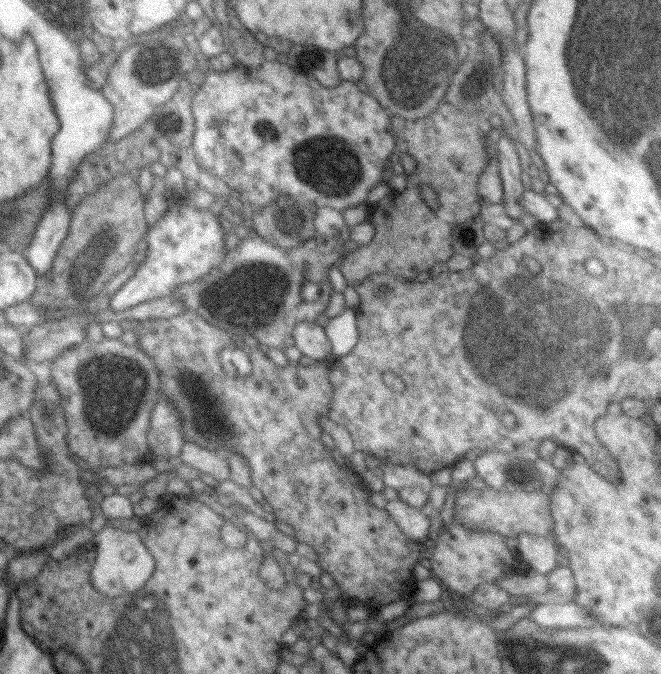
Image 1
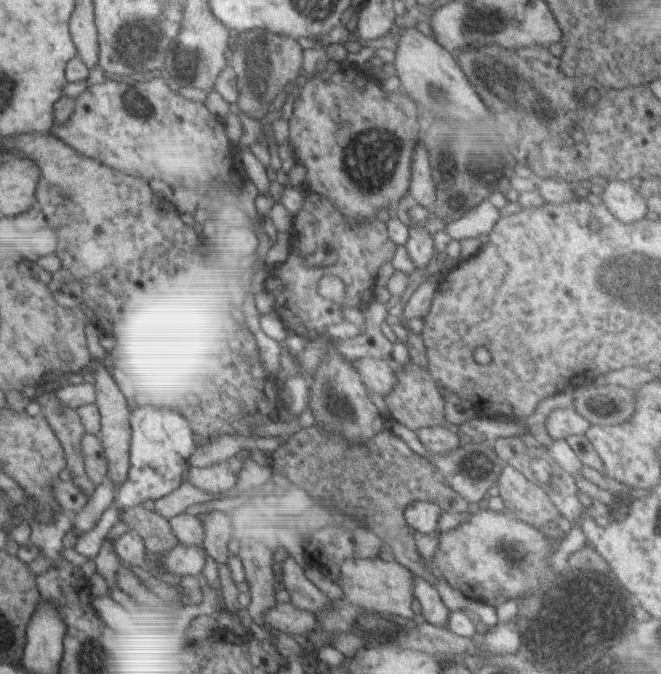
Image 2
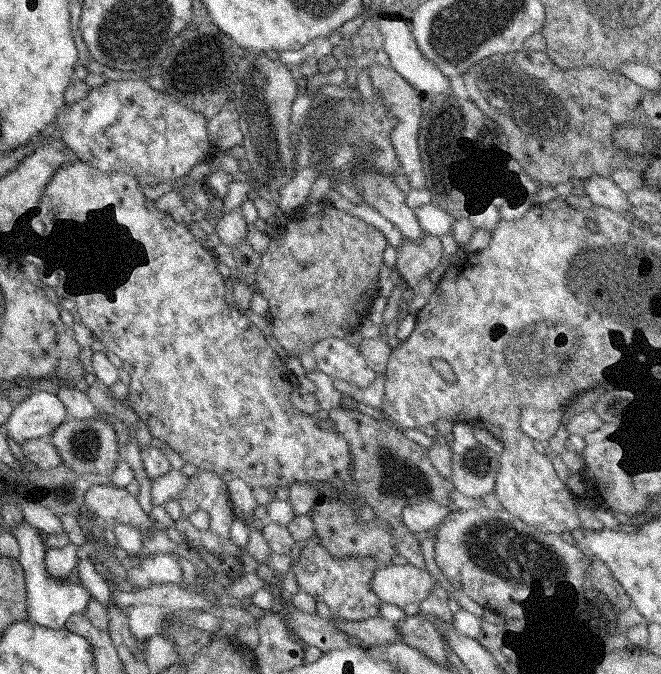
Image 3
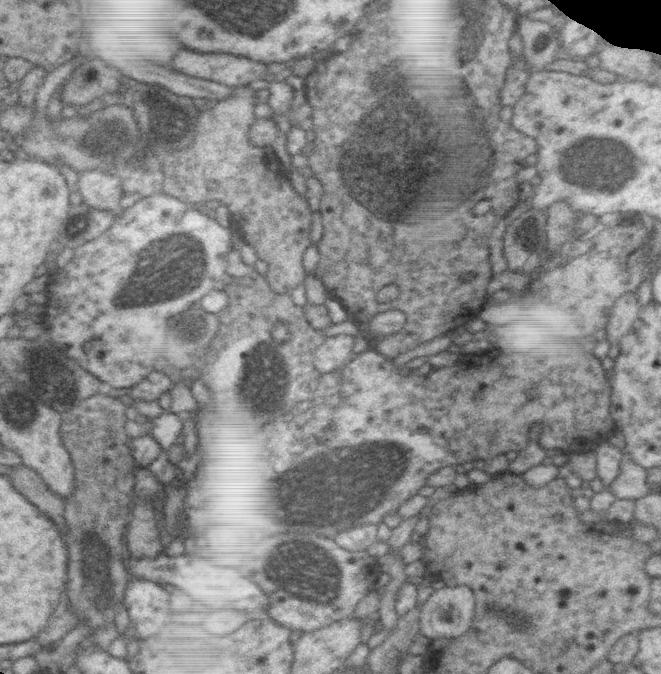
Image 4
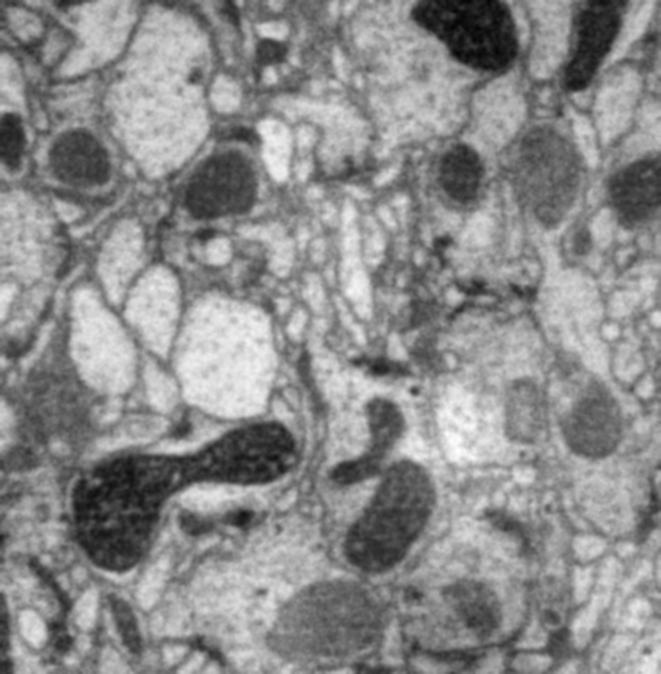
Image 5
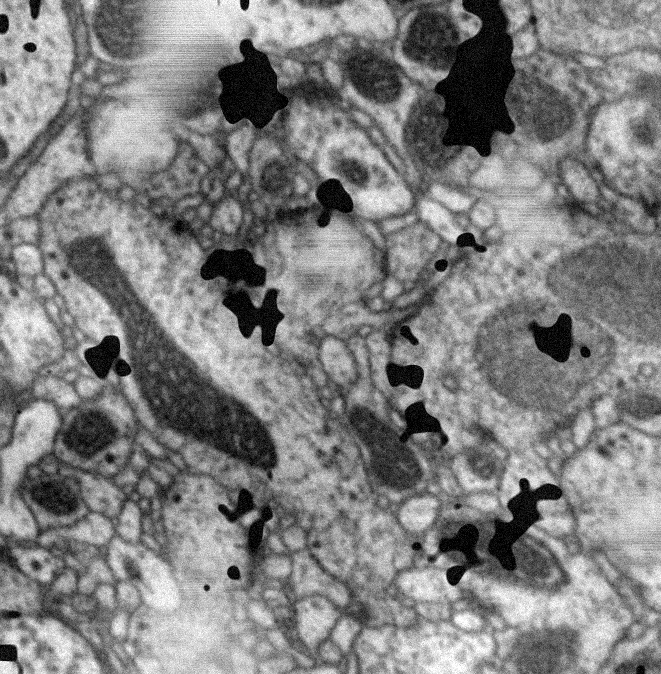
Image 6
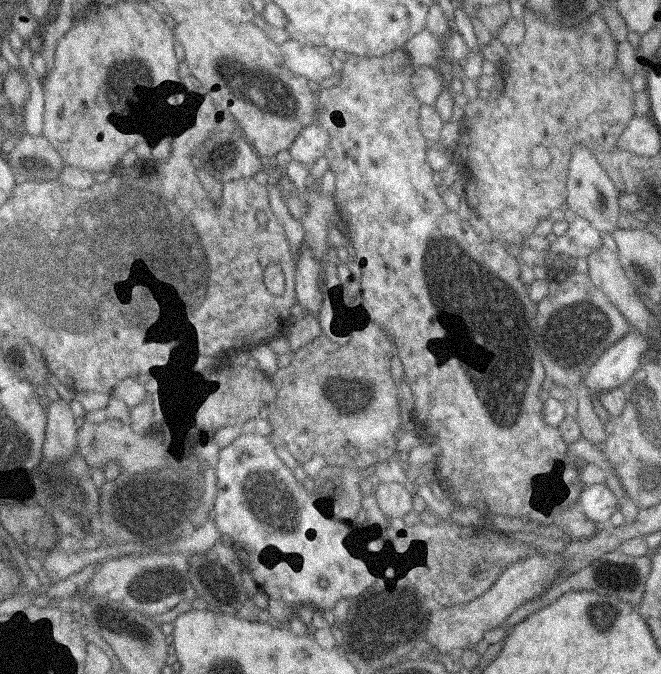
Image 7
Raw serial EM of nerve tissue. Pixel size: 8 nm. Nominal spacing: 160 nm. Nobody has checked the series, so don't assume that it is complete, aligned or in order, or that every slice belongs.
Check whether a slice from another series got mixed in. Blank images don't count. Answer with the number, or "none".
5

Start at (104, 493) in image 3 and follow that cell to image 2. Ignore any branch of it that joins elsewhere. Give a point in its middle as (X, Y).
(159, 537)

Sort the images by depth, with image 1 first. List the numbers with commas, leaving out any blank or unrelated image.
1, 4, 7, 6, 3, 2

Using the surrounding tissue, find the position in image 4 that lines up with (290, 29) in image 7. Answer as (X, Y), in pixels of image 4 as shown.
(641, 323)

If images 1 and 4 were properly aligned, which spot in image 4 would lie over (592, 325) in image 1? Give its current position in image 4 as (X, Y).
(425, 93)

